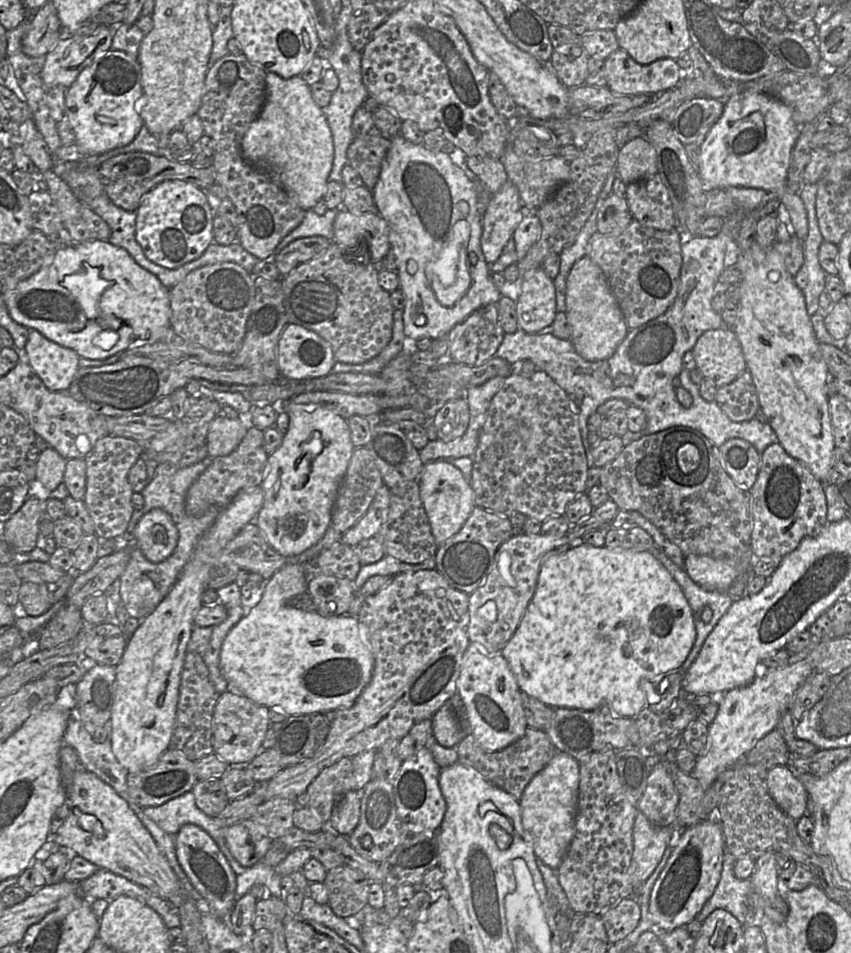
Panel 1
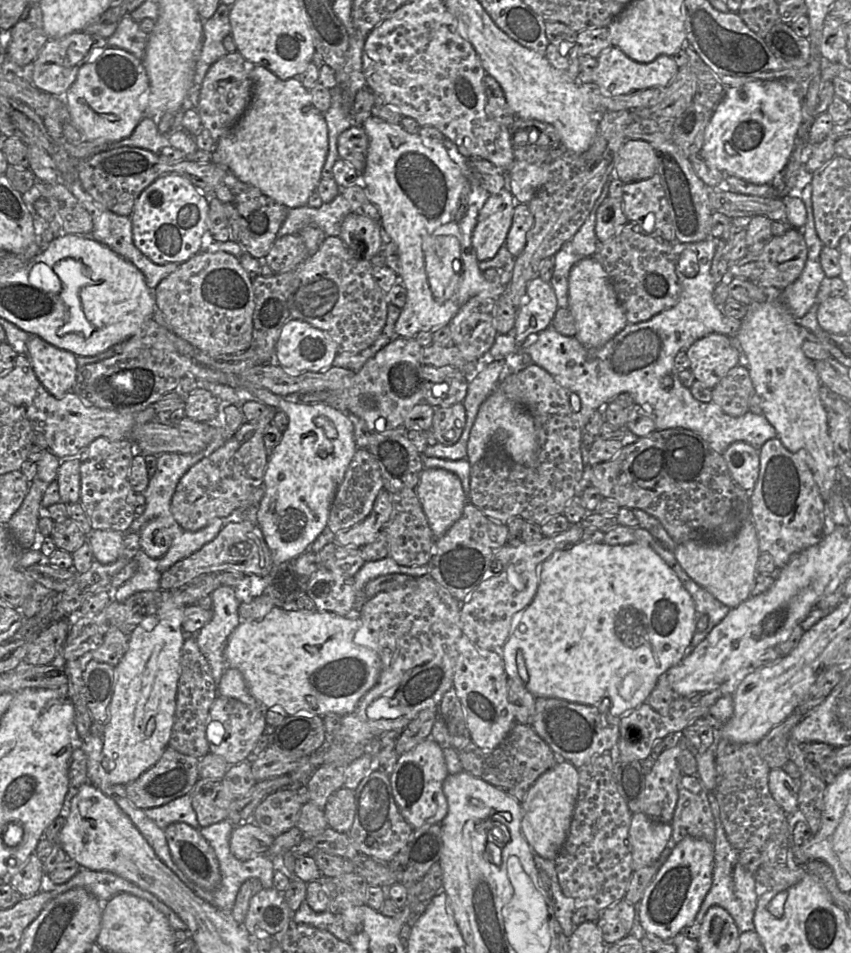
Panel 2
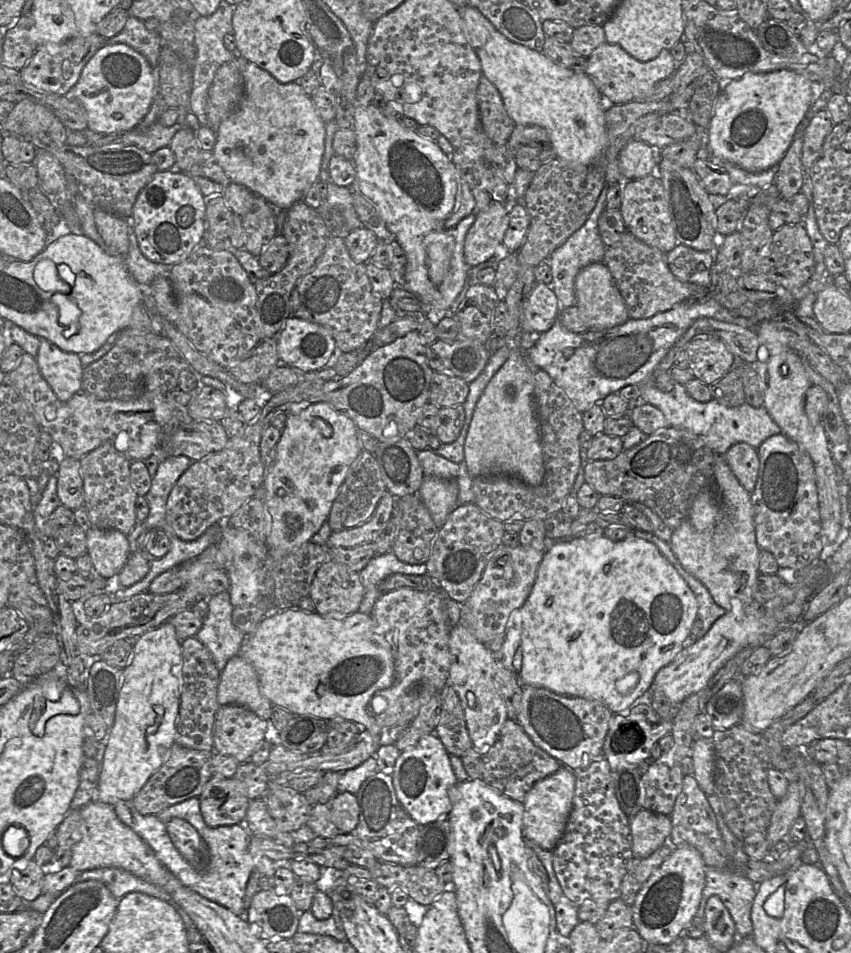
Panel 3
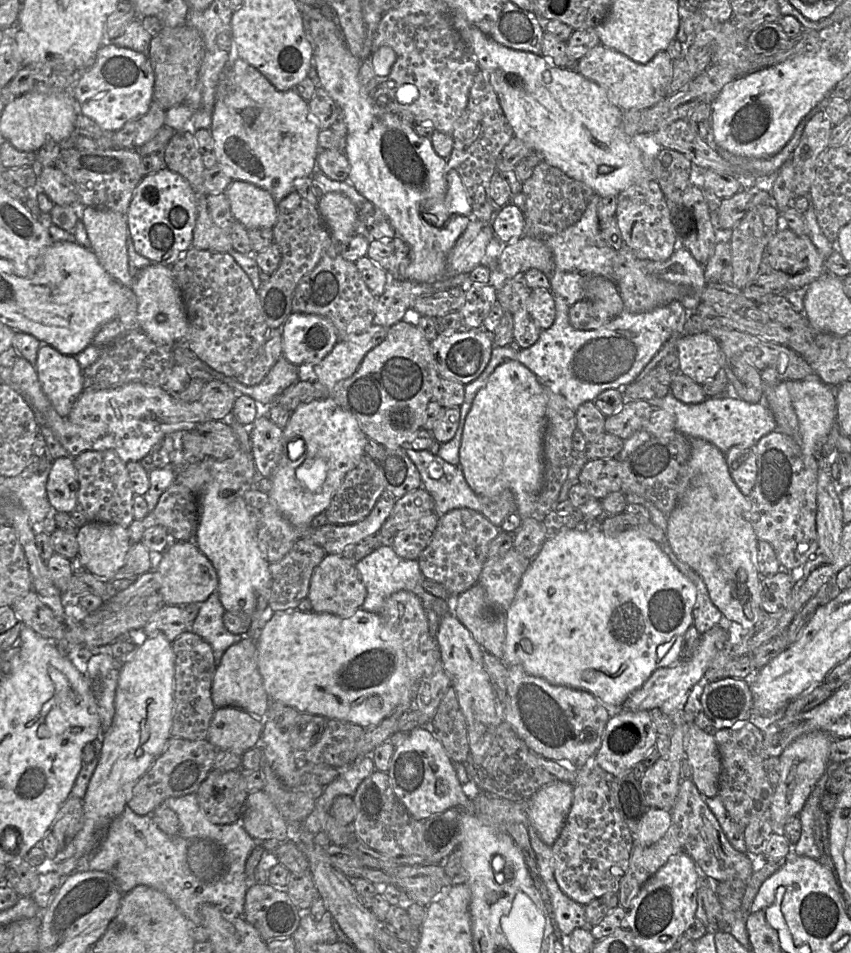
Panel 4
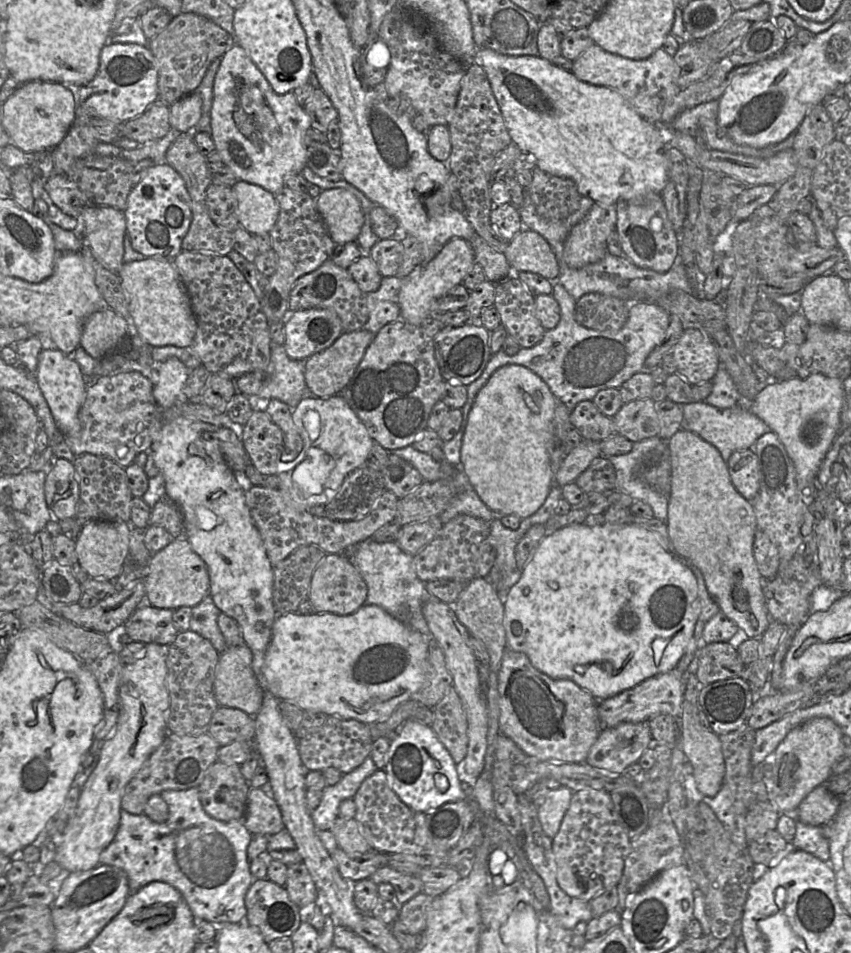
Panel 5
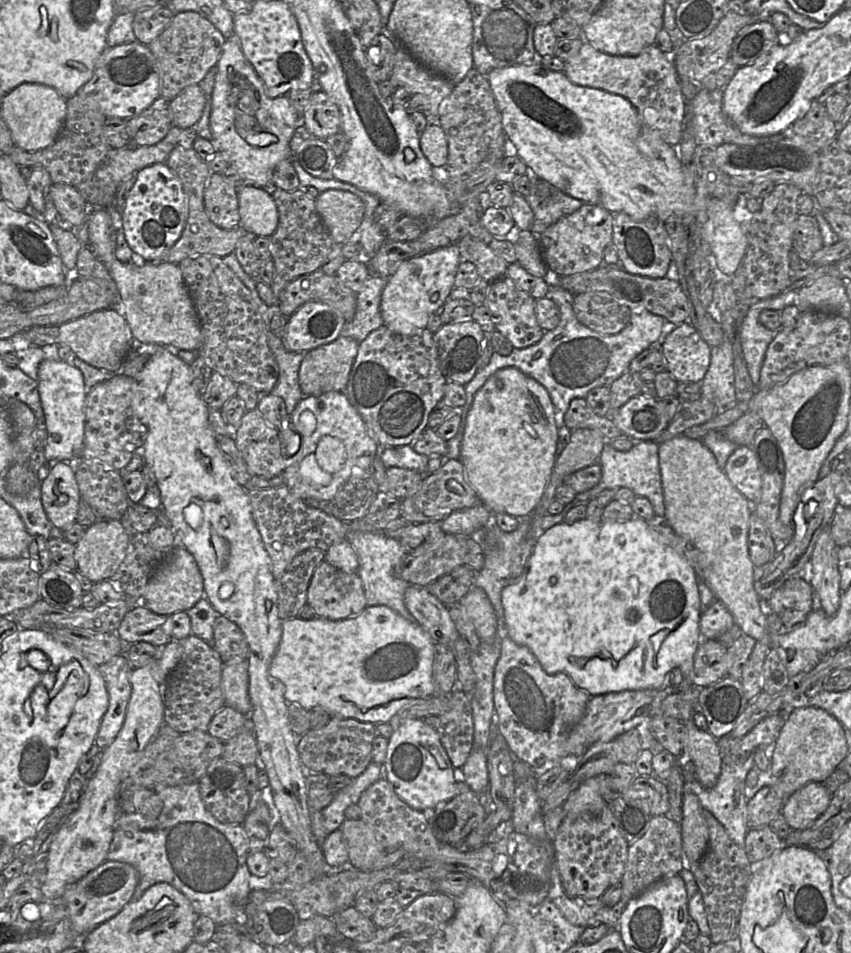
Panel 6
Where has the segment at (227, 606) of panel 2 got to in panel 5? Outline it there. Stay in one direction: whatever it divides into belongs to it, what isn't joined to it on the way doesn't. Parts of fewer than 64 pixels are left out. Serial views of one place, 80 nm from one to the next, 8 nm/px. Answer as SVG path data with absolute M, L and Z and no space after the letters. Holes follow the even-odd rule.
M207 595L199 604L192 607L189 629L206 638L221 654L226 650L227 644L217 622L220 613L212 597Z

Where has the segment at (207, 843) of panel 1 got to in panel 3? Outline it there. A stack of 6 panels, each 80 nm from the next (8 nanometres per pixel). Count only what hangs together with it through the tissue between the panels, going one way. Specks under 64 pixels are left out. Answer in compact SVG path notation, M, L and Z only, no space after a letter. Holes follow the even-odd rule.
M172 818L165 826L173 845L190 866L197 872L206 871L210 863L209 851L197 830L180 818Z

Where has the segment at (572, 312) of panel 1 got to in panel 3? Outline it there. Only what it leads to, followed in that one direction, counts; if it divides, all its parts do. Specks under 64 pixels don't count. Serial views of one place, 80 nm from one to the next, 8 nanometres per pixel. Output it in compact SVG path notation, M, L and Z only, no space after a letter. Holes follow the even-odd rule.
M602 262L580 270L575 278L575 296L581 318L588 330L606 330L621 325L629 318L624 300L609 269Z

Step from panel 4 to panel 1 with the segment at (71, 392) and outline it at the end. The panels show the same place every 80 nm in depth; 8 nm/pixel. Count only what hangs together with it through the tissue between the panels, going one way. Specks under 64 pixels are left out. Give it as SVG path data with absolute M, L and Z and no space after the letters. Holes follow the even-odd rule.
M29 329L25 350L28 363L49 390L67 391L79 368L76 351L49 340L36 329Z

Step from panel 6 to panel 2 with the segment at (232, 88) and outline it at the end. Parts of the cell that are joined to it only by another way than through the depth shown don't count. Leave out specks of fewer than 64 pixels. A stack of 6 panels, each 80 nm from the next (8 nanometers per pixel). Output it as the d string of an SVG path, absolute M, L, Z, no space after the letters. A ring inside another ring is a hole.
M255 65L252 70L252 79L253 94L250 104L236 124L228 129L217 140L213 151L212 162L218 165L226 166L239 180L258 188L263 194L288 207L289 209L306 206L310 195L317 189L317 186L322 179L321 172L328 153L328 127L325 117L323 113L314 106L310 91L307 90L295 77L288 80L281 80L268 69Z

